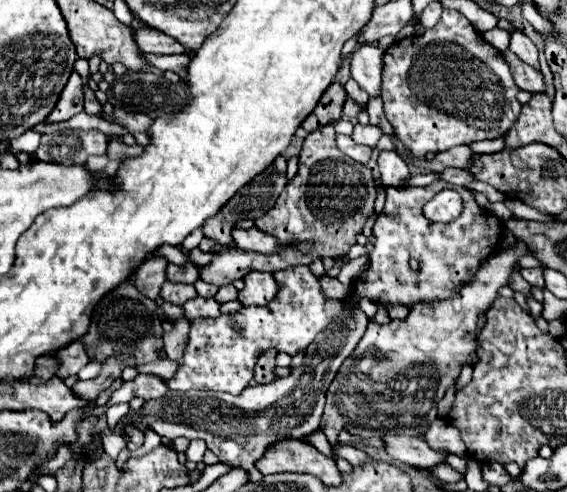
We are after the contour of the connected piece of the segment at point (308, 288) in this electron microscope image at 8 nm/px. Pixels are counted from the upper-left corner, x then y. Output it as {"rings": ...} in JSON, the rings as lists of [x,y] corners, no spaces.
{"rings":[[[294,265],[294,267],[286,267],[280,271],[272,273],[278,287],[278,293],[274,297],[274,301],[270,301],[264,307],[244,307],[242,311],[236,313],[222,313],[220,317],[196,317],[190,321],[190,333],[188,333],[188,343],[184,349],[182,359],[178,361],[178,371],[172,379],[166,379],[166,387],[168,389],[178,389],[178,391],[190,391],[190,389],[202,389],[202,391],[226,391],[232,395],[240,395],[240,391],[250,383],[250,379],[254,377],[254,365],[258,361],[258,357],[270,349],[276,347],[278,351],[284,351],[288,355],[296,355],[300,349],[306,349],[312,339],[324,331],[324,327],[328,327],[328,323],[332,323],[335,319],[334,327],[350,327],[354,325],[354,311],[362,311],[359,307],[353,310],[353,315],[348,312],[342,301],[338,299],[328,299],[322,293],[322,287],[318,283],[318,279],[310,273],[310,269],[306,265]]]}

